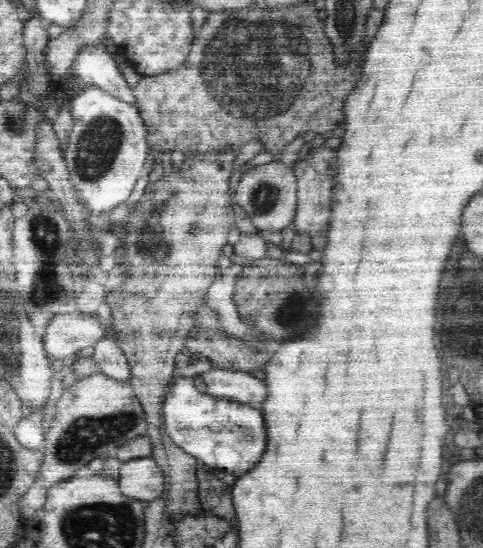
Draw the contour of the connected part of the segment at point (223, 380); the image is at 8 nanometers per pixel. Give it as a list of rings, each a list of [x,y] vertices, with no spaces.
[[[212,367],[201,376],[206,384],[206,392],[216,399],[233,399],[258,410],[266,400],[265,382],[252,376],[248,371],[230,371]]]

